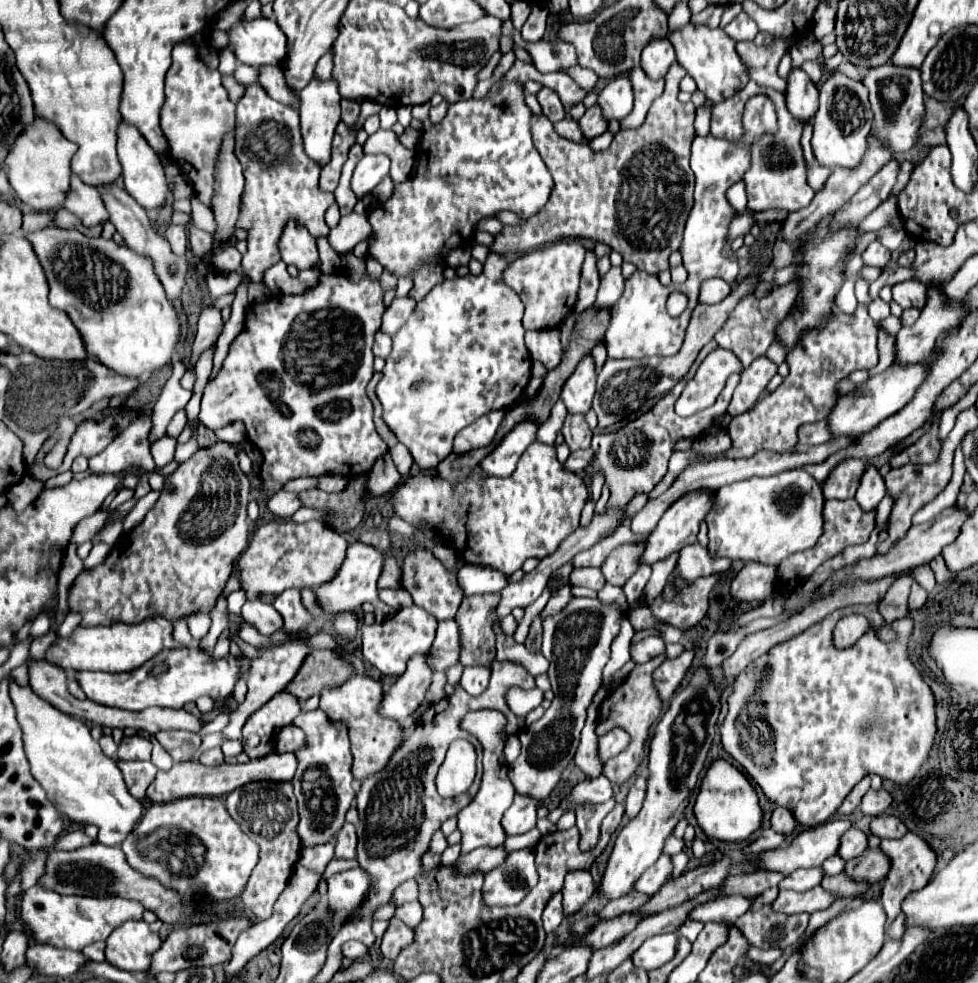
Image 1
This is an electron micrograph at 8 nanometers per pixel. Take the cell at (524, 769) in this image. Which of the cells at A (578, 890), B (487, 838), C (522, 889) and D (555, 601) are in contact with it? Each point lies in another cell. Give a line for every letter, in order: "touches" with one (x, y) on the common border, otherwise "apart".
A: apart
B: touches (510, 780)
C: apart
D: touches (558, 610)

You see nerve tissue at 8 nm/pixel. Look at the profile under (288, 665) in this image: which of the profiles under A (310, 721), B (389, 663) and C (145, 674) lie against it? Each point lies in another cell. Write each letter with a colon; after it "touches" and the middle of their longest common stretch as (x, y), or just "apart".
A: apart
B: apart
C: touches (249, 663)

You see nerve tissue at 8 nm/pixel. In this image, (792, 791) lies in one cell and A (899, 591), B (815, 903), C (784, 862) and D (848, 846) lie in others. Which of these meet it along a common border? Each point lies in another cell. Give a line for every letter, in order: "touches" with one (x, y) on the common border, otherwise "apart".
A: touches (881, 614)
B: apart
C: touches (819, 824)
D: apart

